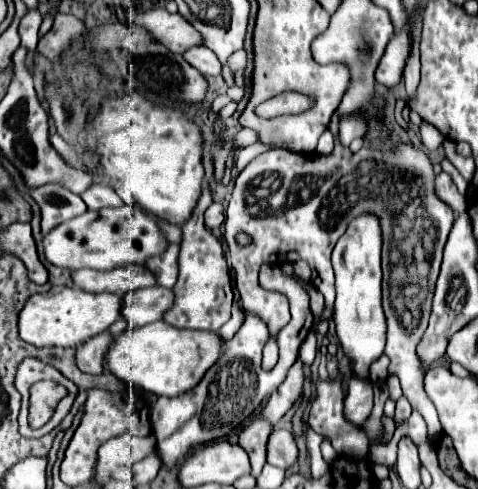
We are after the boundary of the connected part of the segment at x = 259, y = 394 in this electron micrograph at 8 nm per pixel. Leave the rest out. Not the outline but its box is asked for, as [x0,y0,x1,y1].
[150,264,314,466]

